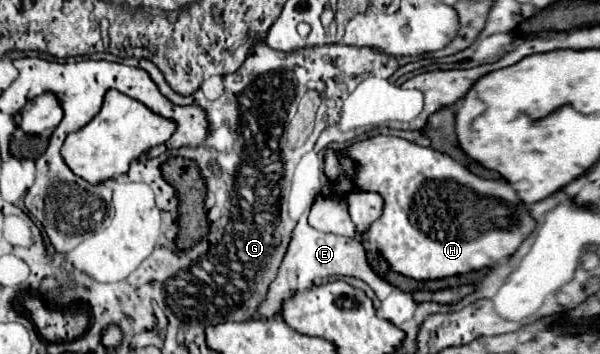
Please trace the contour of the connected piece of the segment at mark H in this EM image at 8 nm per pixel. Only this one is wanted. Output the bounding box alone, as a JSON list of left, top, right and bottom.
[309,134,537,280]

